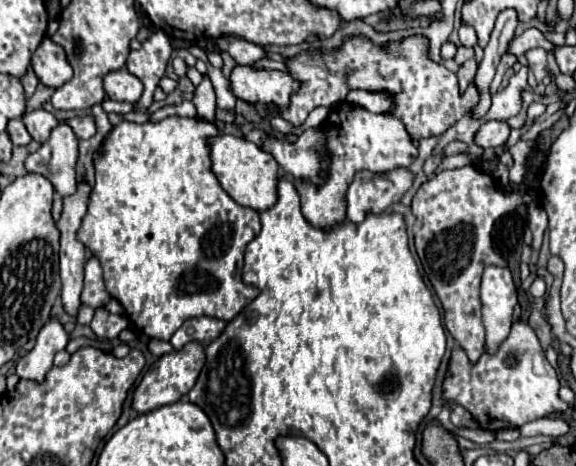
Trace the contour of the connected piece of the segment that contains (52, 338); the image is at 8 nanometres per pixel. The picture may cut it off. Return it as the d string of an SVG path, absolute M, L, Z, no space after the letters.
M50 319L40 329L34 349L18 361L16 375L20 379L42 383L46 373L52 369L54 355L58 351L62 351L66 347L66 343L68 343L68 333L64 331L64 327L56 319Z

